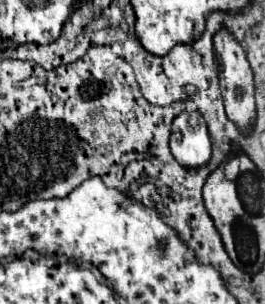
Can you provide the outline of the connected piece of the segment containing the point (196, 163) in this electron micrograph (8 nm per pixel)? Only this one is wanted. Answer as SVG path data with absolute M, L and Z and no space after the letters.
M198 111L182 113L172 123L170 151L186 169L200 169L212 157L212 141L206 123Z

